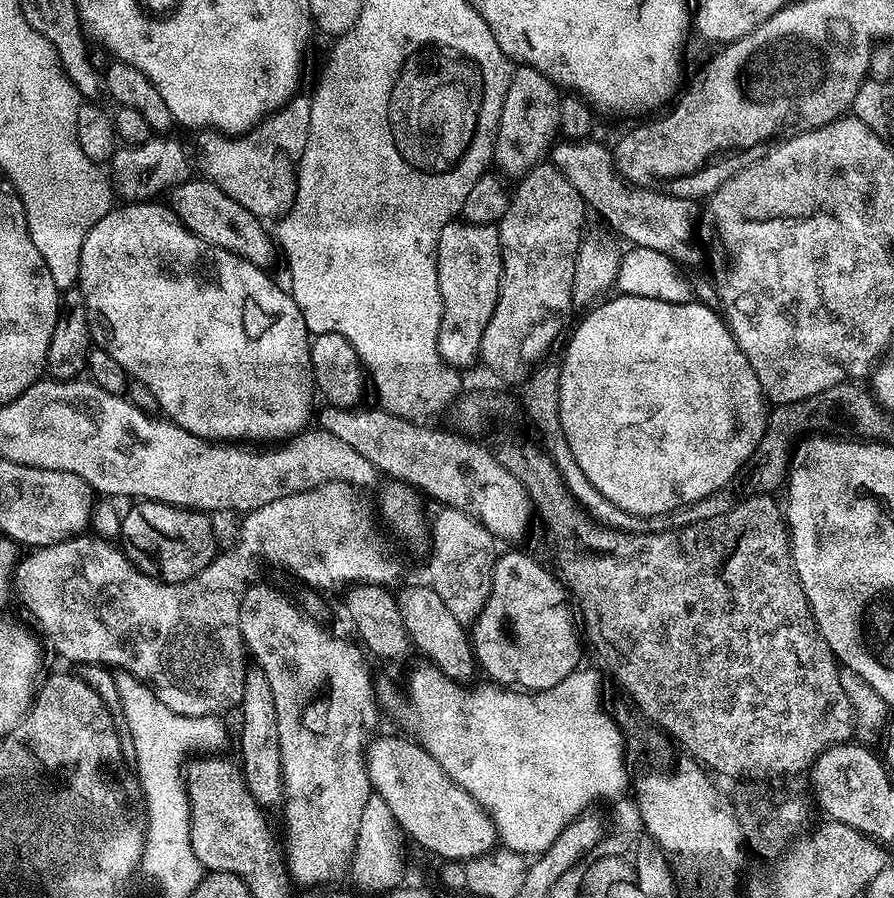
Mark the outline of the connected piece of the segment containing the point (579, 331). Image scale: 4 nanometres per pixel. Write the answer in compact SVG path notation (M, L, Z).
M616 294L613 300L607 300L597 303L587 313L589 316L573 330L568 340L568 349L564 352L564 360L559 361L562 434L566 434L566 442L570 442L570 451L574 453L582 474L586 474L586 478L611 504L630 516L667 516L675 508L698 502L698 498L706 498L706 494L714 494L714 490L732 481L750 454L754 454L758 442L762 442L770 408L764 399L762 386L758 386L758 377L754 375L750 362L746 362L746 354L742 354L738 342L724 323L723 315L715 307L707 308L697 302L658 302L658 298L638 298L623 294Z

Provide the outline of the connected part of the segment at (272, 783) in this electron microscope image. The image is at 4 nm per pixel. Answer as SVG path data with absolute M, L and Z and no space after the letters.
M249 670L244 683L244 694L238 709L240 715L240 772L248 787L248 793L258 806L279 805L284 799L284 775L282 754L278 742L278 710L274 710L274 690L266 682L266 674Z

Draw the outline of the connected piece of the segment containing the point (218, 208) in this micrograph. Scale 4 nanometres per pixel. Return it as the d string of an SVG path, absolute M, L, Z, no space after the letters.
M193 178L169 189L168 205L176 217L195 236L218 246L222 250L230 250L239 256L245 256L254 266L268 270L278 260L278 248L273 237L263 228L261 217L250 214L246 206L238 206L230 194L218 190L218 186L206 178Z

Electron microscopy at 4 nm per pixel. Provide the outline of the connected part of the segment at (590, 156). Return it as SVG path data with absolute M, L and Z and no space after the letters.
M596 138L582 140L561 139L550 149L550 162L563 174L566 182L578 190L589 209L592 208L605 220L607 227L617 237L637 248L649 248L664 252L677 262L692 264L696 260L696 248L692 245L693 201L677 196L667 196L637 184L629 184L616 168L616 157Z

